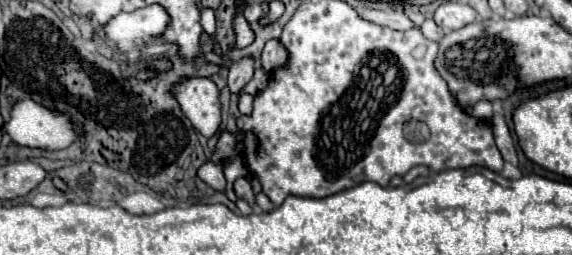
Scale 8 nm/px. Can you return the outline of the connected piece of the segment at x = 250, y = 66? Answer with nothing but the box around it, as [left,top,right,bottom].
[228,58,254,96]

